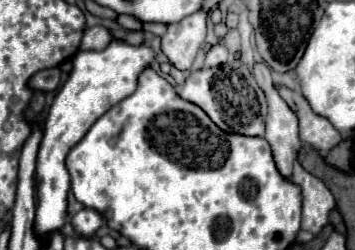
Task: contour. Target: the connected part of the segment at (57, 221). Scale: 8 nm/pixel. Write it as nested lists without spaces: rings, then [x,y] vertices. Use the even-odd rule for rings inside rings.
[[[113,39],[105,49],[101,51],[79,51],[73,57],[73,69],[69,73],[69,79],[57,93],[47,121],[45,121],[45,133],[39,145],[37,155],[37,183],[39,183],[39,207],[35,213],[35,231],[37,233],[53,233],[59,227],[63,227],[67,219],[67,191],[69,191],[69,173],[65,167],[65,157],[73,145],[77,145],[85,133],[91,129],[91,125],[107,113],[113,105],[127,99],[131,93],[135,93],[139,83],[139,73],[143,69],[151,67],[155,61],[155,51],[141,45],[129,45],[121,39]]]

